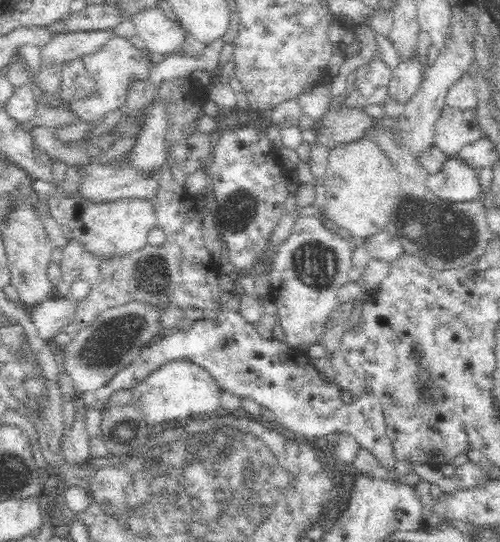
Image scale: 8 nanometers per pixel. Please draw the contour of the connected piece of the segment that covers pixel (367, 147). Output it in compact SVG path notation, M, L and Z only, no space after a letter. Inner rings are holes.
M370 137L339 145L330 150L324 181L323 211L335 227L350 231L353 237L372 237L385 230L400 187L395 164Z

